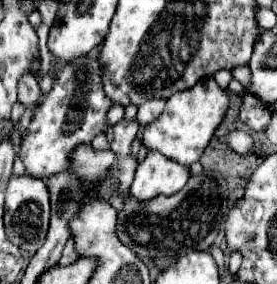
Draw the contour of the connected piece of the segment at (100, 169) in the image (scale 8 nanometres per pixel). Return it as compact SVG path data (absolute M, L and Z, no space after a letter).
M80 145L72 153L70 169L88 181L98 181L115 161L116 155L112 151L94 151L92 145Z

